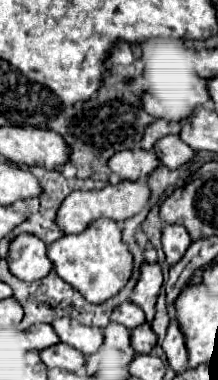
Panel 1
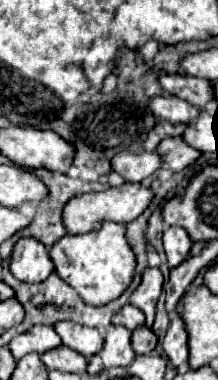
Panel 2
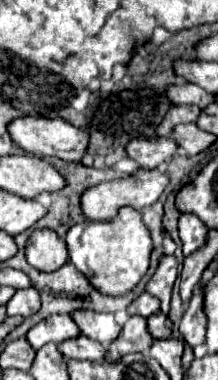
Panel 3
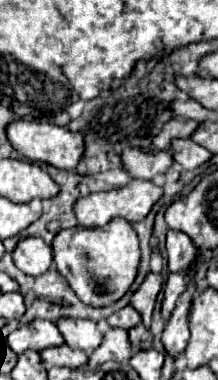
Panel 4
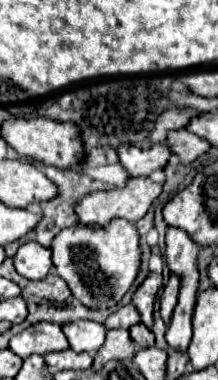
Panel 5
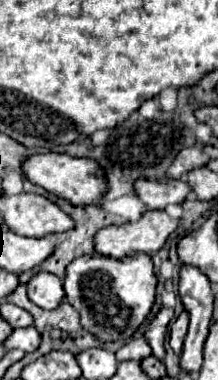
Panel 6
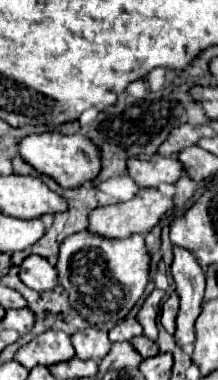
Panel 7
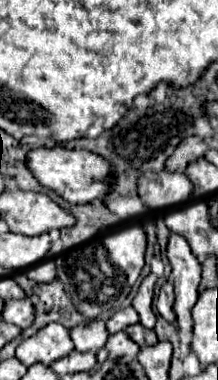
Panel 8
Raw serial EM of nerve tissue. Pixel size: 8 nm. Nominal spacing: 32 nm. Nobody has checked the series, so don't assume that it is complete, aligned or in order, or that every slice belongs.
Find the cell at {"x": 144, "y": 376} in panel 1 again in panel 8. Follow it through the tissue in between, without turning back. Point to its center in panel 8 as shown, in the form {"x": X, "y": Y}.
{"x": 155, "y": 360}

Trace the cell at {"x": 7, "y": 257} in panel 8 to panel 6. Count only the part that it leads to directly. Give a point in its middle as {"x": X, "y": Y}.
{"x": 8, "y": 251}

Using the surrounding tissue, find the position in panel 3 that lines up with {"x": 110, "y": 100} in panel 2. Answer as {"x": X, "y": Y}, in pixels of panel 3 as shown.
{"x": 120, "y": 86}

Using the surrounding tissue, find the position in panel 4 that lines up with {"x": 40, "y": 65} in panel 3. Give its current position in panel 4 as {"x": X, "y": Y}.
{"x": 37, "y": 68}

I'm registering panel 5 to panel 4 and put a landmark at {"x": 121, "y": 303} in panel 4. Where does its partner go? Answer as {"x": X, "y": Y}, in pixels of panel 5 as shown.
{"x": 121, "y": 301}

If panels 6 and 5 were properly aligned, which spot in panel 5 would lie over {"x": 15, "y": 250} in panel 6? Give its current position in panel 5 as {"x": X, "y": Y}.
{"x": 3, "y": 224}

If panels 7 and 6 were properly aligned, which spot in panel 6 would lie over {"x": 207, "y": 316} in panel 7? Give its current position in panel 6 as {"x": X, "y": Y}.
{"x": 216, "y": 339}

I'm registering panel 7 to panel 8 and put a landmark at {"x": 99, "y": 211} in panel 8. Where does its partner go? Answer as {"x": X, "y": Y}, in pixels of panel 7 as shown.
{"x": 94, "y": 195}

